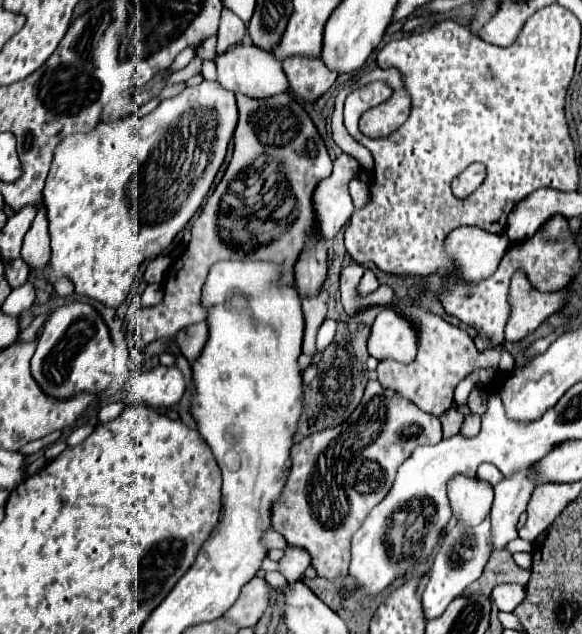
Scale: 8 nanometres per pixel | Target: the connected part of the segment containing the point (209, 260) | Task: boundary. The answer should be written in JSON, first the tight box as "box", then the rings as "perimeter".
{"box":[139,94,331,342],"perimeter":[[[245,94],[237,96],[239,108],[239,124],[235,130],[235,150],[233,158],[225,170],[223,180],[217,184],[215,192],[207,198],[201,214],[195,218],[191,232],[193,238],[185,250],[185,254],[173,262],[171,274],[167,274],[167,282],[163,284],[163,300],[157,306],[139,310],[141,338],[143,342],[151,342],[155,338],[175,336],[179,330],[193,326],[207,318],[207,308],[201,304],[203,286],[209,274],[209,268],[221,260],[267,260],[281,268],[281,284],[289,286],[295,280],[295,264],[305,244],[315,242],[319,238],[319,228],[315,226],[315,210],[313,210],[313,192],[315,186],[331,176],[331,158],[327,148],[311,122],[309,114],[297,104],[289,94],[279,94],[271,98],[247,98]]]}

